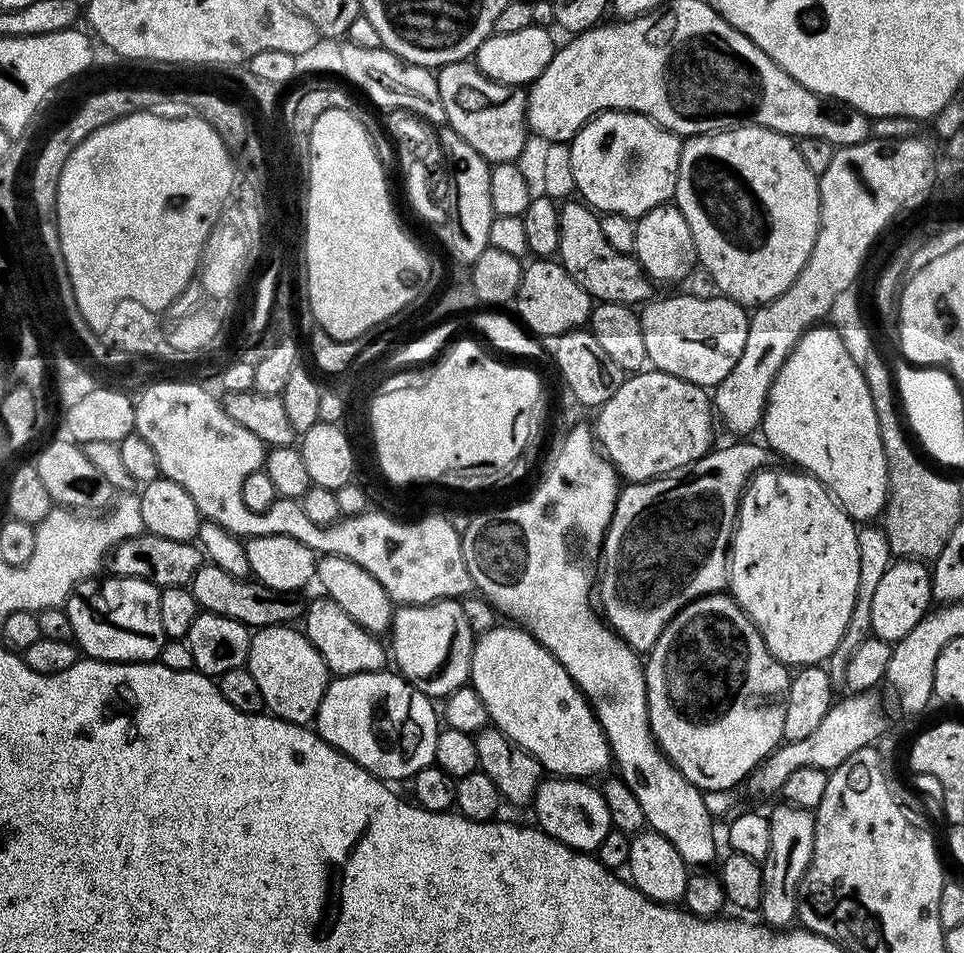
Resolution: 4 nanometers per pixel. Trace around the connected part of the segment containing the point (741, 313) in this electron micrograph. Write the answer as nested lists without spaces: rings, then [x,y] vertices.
[[[668,296],[665,300],[653,298],[639,309],[642,339],[646,342],[648,364],[655,371],[674,374],[674,378],[682,378],[686,382],[694,382],[705,390],[715,389],[716,385],[734,370],[734,362],[742,358],[742,349],[746,346],[746,330],[749,313],[745,305],[736,304],[727,296]]]

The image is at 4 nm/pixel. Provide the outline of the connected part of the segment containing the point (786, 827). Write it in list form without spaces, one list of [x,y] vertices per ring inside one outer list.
[[[780,802],[773,812],[767,813],[767,817],[770,822],[770,854],[762,865],[764,885],[758,912],[759,915],[764,915],[762,920],[765,925],[777,930],[784,930],[797,919],[798,890],[814,854],[816,817],[813,809],[799,808],[787,802]]]

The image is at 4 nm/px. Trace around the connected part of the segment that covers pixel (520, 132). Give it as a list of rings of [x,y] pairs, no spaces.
[[[468,60],[445,64],[435,73],[435,78],[447,127],[474,146],[489,165],[515,162],[530,135],[527,91],[515,84],[491,80]]]

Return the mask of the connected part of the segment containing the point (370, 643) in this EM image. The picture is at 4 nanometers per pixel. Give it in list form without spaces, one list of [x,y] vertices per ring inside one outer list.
[[[327,598],[307,601],[302,612],[302,631],[307,636],[308,641],[322,654],[322,662],[326,662],[329,673],[333,677],[353,676],[354,674],[366,674],[367,672],[383,672],[389,663],[390,656],[379,644],[377,637],[371,632],[367,632],[338,602]]]

